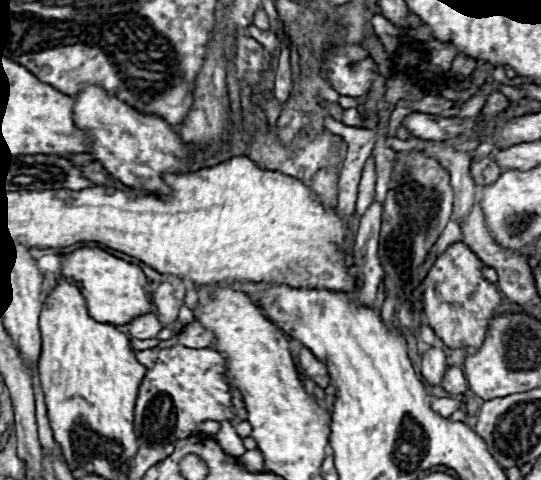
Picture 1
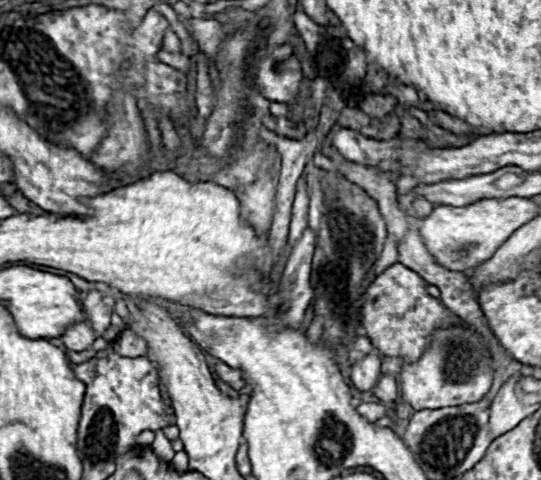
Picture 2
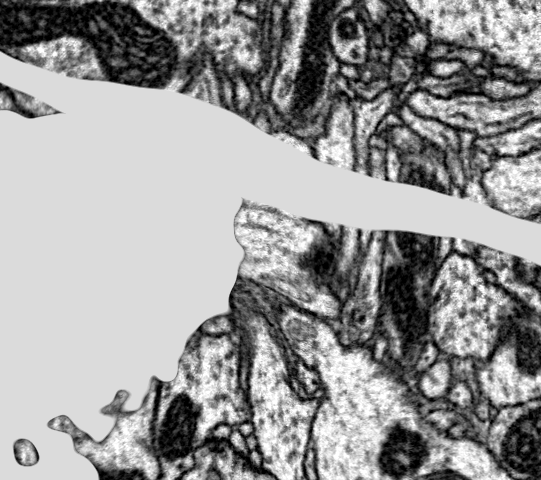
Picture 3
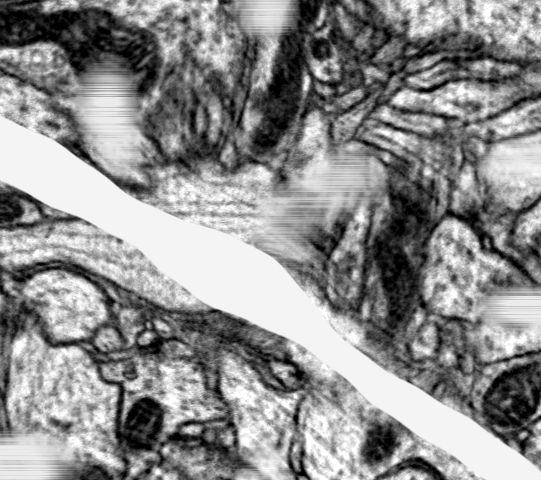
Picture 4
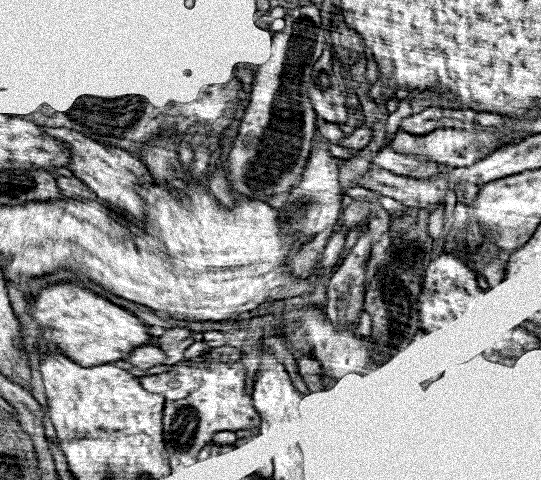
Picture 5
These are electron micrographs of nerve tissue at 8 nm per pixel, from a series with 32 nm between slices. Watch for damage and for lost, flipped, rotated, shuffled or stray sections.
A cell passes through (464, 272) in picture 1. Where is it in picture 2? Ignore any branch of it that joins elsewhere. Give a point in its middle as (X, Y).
(400, 317)

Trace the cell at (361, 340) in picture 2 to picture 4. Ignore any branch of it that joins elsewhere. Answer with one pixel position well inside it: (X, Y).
(416, 321)

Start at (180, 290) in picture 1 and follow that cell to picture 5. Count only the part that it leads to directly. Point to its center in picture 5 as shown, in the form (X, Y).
(179, 340)

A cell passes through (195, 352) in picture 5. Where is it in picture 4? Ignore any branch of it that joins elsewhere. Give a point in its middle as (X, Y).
(147, 340)

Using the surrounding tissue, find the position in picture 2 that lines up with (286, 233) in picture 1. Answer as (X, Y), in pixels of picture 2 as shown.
(209, 256)

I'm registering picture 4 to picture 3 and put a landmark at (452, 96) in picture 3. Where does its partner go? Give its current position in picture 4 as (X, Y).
(437, 86)

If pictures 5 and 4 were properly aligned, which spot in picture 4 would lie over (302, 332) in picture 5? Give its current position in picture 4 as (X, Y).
(273, 341)

